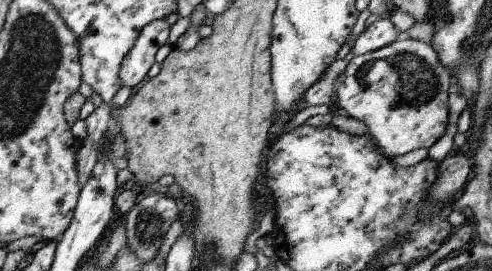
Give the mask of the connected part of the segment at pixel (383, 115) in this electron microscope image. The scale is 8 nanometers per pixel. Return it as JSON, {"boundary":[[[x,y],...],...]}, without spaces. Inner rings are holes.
{"boundary":[[[402,36],[381,50],[353,57],[345,74],[341,75],[336,84],[336,92],[340,108],[346,110],[349,117],[362,121],[367,126],[367,134],[373,139],[375,147],[383,156],[392,160],[416,149],[429,150],[446,133],[450,85],[450,69],[440,63],[432,45]]]}

